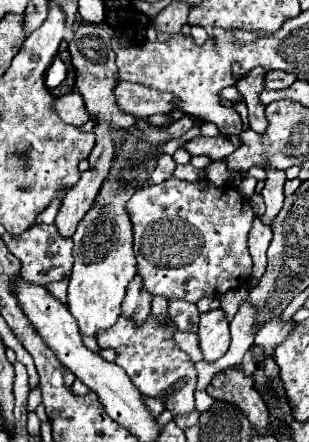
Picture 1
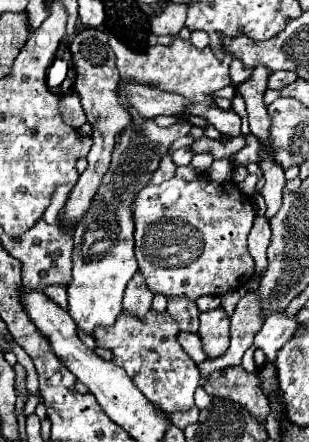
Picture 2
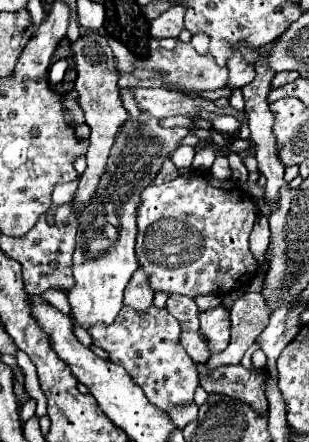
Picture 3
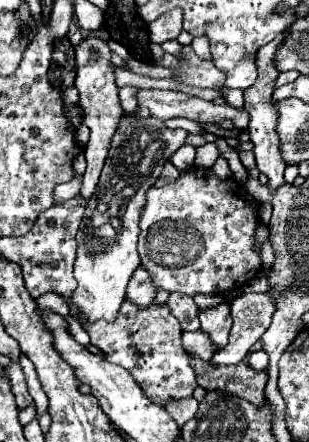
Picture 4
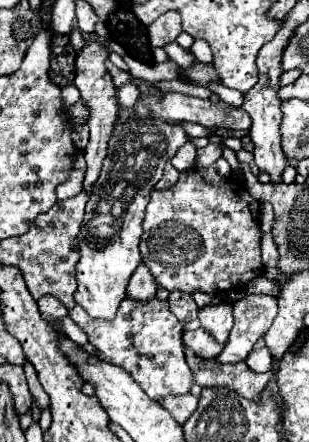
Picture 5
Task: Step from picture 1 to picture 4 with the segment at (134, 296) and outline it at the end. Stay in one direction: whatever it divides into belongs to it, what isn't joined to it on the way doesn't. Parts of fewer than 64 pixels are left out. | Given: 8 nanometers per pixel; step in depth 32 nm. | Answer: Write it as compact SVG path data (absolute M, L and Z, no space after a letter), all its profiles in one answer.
M138 266L128 282L126 300L138 308L148 308L154 296L156 296L156 288L152 288L152 280L148 280L148 272L144 272L144 268Z

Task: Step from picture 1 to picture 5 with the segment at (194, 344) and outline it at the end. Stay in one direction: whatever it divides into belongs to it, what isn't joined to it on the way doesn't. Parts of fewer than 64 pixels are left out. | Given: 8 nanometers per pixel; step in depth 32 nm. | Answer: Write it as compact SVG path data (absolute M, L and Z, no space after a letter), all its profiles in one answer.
M198 328L194 332L184 332L182 340L184 340L186 348L192 348L202 358L212 358L212 356L216 356L216 352L222 352L222 346L218 346L212 340L212 336L208 336L208 332L204 332L204 328Z

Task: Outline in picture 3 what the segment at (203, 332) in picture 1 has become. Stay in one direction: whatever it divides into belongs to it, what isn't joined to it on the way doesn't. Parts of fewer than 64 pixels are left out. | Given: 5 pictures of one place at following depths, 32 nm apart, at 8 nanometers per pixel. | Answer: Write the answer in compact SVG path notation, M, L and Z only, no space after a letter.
M224 306L200 312L200 332L206 338L210 354L226 350L230 340L230 314Z

